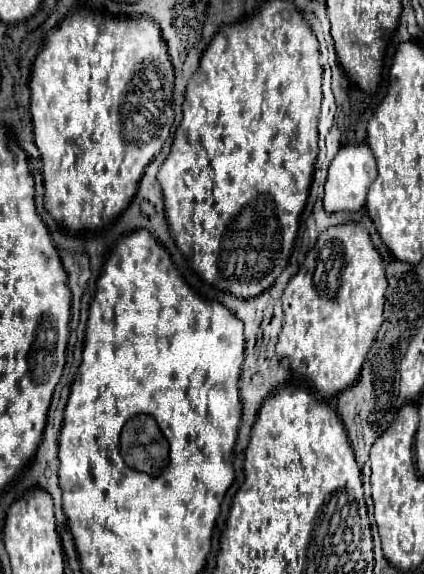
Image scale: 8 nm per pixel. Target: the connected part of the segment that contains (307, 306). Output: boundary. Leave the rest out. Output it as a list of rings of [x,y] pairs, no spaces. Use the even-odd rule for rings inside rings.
[[[346,223],[326,229],[316,245],[308,251],[302,269],[288,281],[282,305],[284,305],[284,325],[276,345],[276,353],[286,359],[292,371],[302,377],[310,387],[324,397],[338,395],[342,389],[350,389],[362,371],[366,353],[370,351],[382,323],[384,323],[384,293],[386,293],[386,275],[384,261],[374,249],[370,235],[362,225]]]

